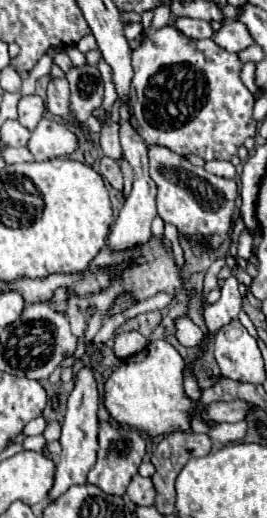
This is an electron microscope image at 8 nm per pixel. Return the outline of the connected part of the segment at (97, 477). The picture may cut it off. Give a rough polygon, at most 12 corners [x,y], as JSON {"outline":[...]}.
{"outline":[[100,422],[88,482],[122,496],[146,454],[140,430]]}

